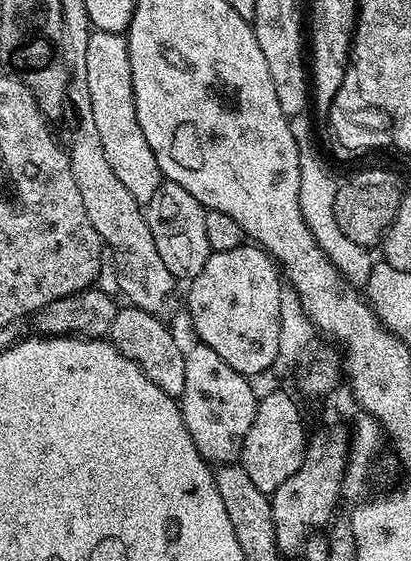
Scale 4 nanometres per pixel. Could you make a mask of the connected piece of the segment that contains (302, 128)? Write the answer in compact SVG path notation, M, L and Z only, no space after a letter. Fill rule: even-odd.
M305 116L298 117L293 122L295 144L299 144L301 149L299 152L299 208L303 212L303 220L307 220L307 228L311 228L311 232L319 244L319 248L329 257L329 263L341 273L341 277L348 285L354 288L365 288L368 284L368 277L371 276L375 258L369 255L372 253L366 247L355 244L355 240L351 240L351 236L347 236L335 220L333 205L339 182L338 179L335 180L329 175L329 170L325 167L320 152L313 147L312 125L314 126L314 123Z

